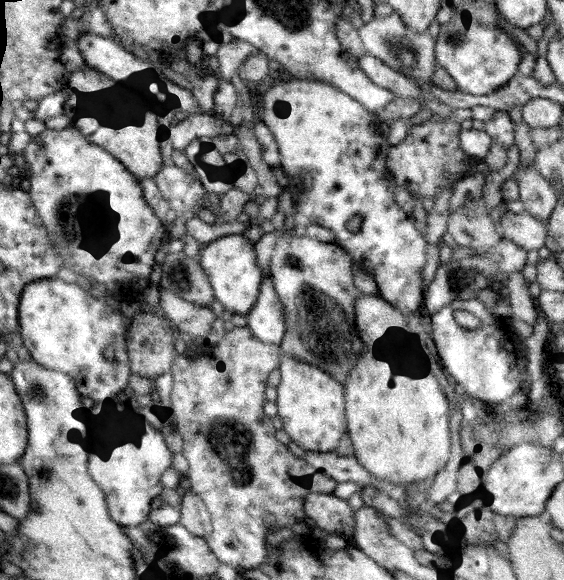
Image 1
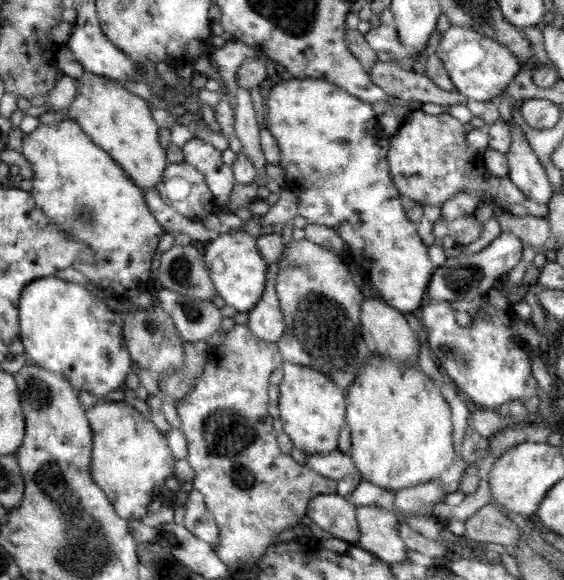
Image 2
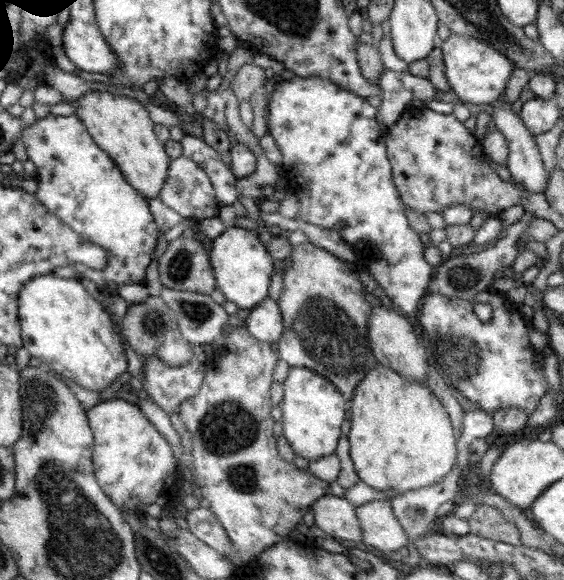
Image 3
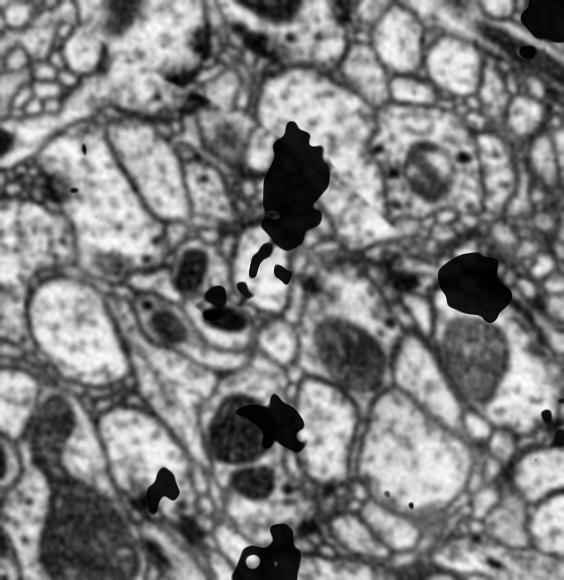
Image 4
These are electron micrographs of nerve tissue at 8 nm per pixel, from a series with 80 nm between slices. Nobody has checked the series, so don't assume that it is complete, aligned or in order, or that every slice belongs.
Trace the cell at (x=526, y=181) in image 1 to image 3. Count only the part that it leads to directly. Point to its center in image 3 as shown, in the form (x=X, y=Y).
(x=524, y=164)

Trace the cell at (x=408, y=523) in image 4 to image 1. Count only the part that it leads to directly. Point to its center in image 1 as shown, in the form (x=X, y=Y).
(x=371, y=535)

